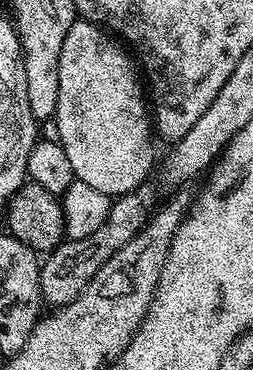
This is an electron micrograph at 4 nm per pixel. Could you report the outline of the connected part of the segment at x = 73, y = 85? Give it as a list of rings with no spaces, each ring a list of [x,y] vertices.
[[[77,18],[70,30],[66,30],[62,54],[58,54],[58,106],[54,119],[58,126],[60,144],[66,150],[66,158],[70,158],[76,179],[86,182],[86,186],[94,186],[94,190],[102,190],[102,194],[117,198],[145,183],[151,172],[153,175],[154,124],[150,119],[141,73],[133,57],[98,24]]]

